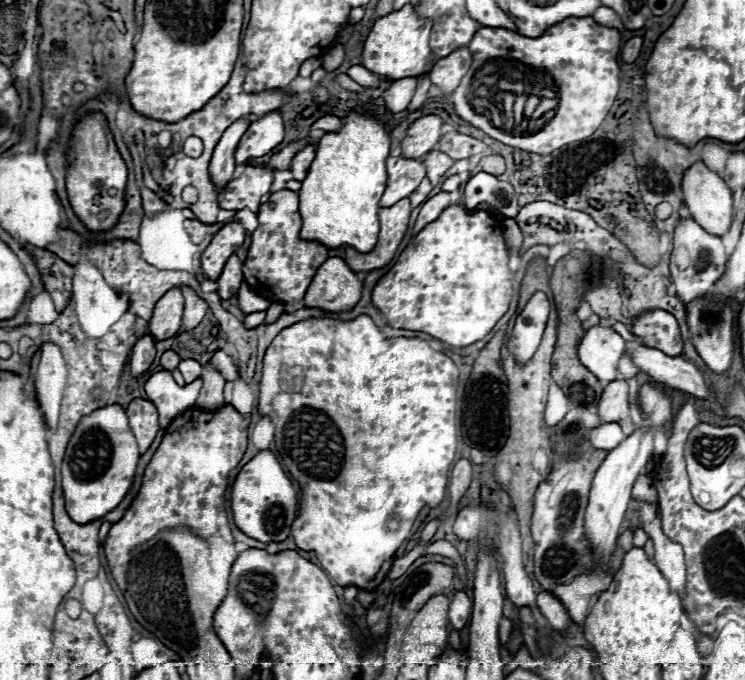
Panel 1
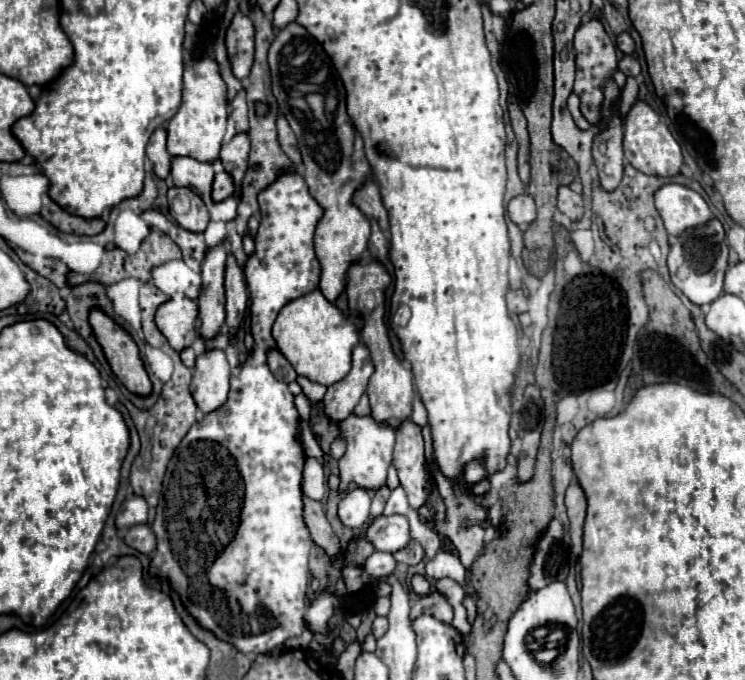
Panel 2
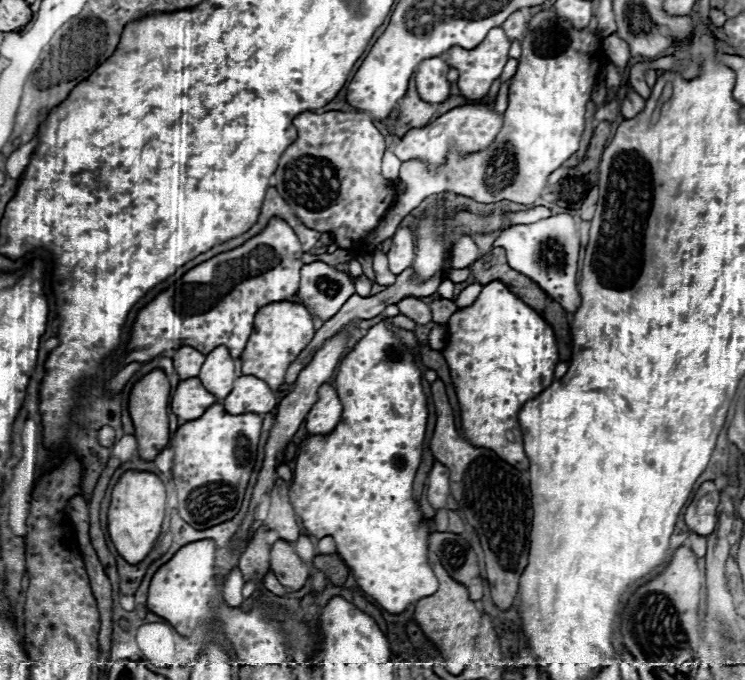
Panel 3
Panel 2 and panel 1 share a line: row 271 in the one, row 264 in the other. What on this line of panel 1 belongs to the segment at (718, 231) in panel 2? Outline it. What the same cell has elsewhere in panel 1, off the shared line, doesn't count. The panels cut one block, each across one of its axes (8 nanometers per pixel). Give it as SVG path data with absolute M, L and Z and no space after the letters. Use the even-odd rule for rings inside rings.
M680 218L674 228L674 250L670 254L670 274L676 286L678 298L688 304L690 300L706 294L726 272L728 254L724 252L724 244L720 236L708 234L694 218Z

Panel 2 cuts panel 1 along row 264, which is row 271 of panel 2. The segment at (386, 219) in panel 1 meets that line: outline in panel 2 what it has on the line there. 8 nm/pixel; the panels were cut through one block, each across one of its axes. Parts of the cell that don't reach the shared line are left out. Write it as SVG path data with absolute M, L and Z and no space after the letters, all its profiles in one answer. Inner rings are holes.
M360 262L354 264L348 270L348 308L352 316L362 318L364 326L360 328L360 342L370 350L372 362L374 362L374 374L368 384L368 396L372 406L372 418L380 424L388 424L392 430L398 430L404 420L412 414L412 400L414 400L414 376L408 368L400 364L400 360L394 356L390 340L388 340L388 328L384 324L384 290L390 284L390 276L384 266L378 262L370 262L362 266Z

